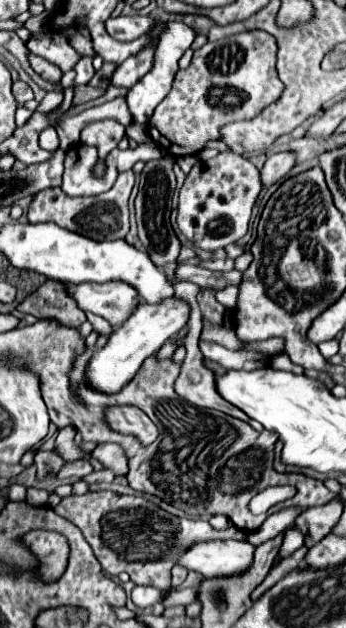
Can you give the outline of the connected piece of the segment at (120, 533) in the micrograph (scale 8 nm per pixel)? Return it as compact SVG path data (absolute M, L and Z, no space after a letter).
M90 491L84 495L68 495L64 497L54 511L72 521L82 533L84 539L90 543L96 559L100 561L102 569L110 575L118 575L122 571L126 571L130 575L130 581L134 581L136 585L150 585L156 587L164 593L162 599L168 597L170 591L170 569L176 565L178 555L188 549L194 541L204 541L204 539L244 539L246 533L238 531L234 525L230 525L228 529L214 529L208 521L204 519L188 519L188 517L174 517L166 511L162 511L158 505L150 503L144 497L138 495L118 495L112 491Z

